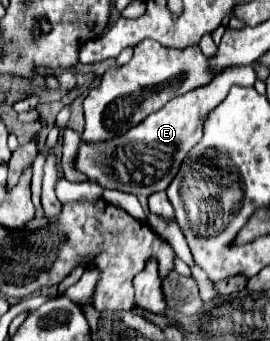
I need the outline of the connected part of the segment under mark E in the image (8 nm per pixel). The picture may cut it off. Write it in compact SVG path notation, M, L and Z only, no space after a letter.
M254 65L246 69L226 69L222 77L214 77L200 89L192 89L182 97L174 97L160 111L150 113L140 125L114 137L106 143L80 143L76 167L88 177L96 179L106 189L118 189L136 197L148 197L156 191L164 191L176 177L186 153L202 139L202 121L206 113L220 105L232 85L254 85Z

